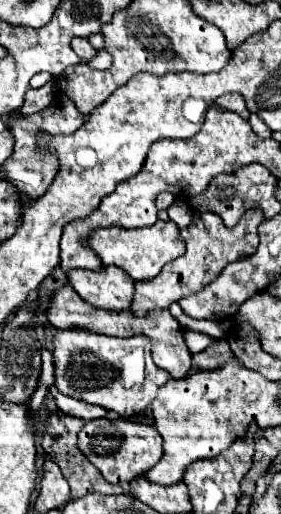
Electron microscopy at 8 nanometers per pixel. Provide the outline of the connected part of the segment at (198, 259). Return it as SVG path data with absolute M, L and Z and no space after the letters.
M260 209L256 211L248 211L236 227L226 229L222 219L214 213L204 213L204 215L196 215L192 219L192 223L180 231L182 241L186 243L186 253L170 263L164 265L162 273L154 279L148 281L138 281L136 283L136 293L132 299L132 307L130 311L138 317L144 317L148 311L160 307L166 309L170 303L180 301L182 297L188 297L192 293L198 293L200 289L204 289L208 283L212 283L220 271L232 263L238 261L242 257L248 257L256 251L258 247L258 233L256 233L256 225L262 221Z

